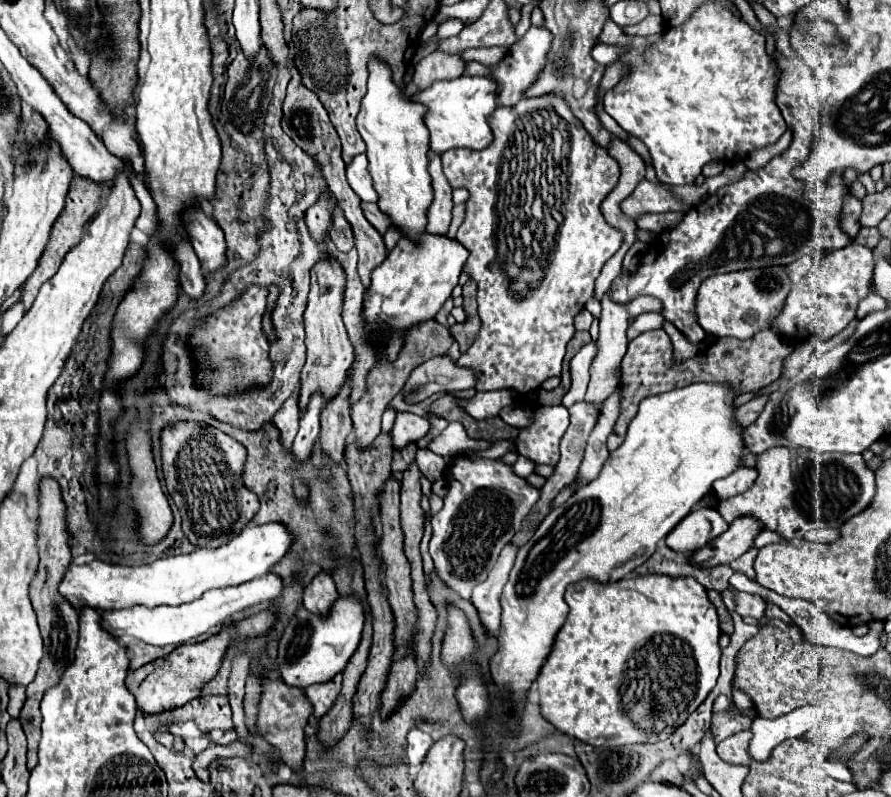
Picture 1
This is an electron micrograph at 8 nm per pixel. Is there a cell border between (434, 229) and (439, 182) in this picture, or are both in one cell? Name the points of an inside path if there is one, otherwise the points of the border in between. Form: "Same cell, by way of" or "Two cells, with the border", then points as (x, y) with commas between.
Same cell, by way of (436, 206)

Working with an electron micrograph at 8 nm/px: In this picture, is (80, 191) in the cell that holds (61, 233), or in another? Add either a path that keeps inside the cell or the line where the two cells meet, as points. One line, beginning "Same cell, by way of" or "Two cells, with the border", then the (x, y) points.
Same cell, by way of (73, 233), (76, 199)

